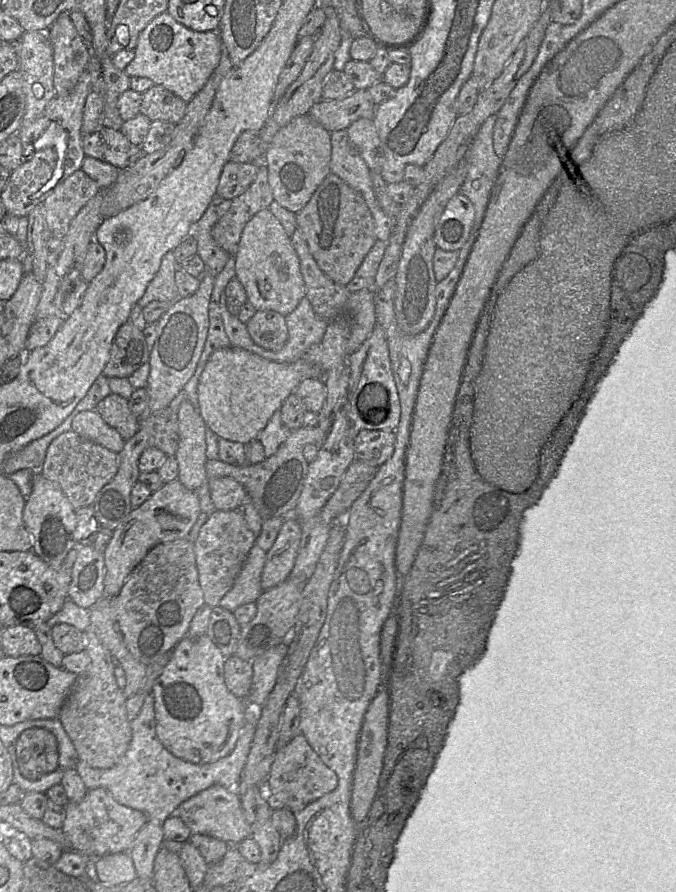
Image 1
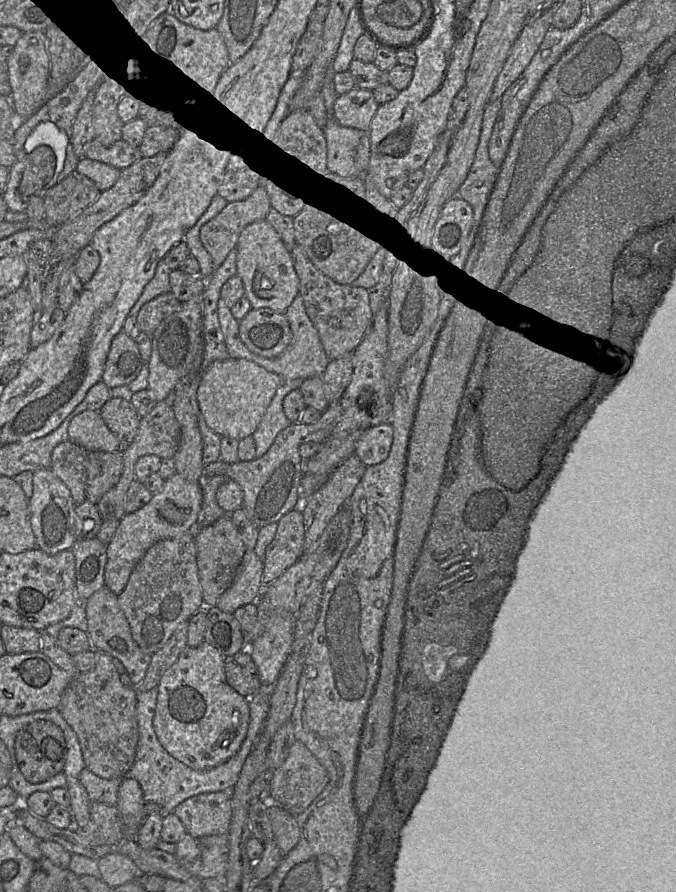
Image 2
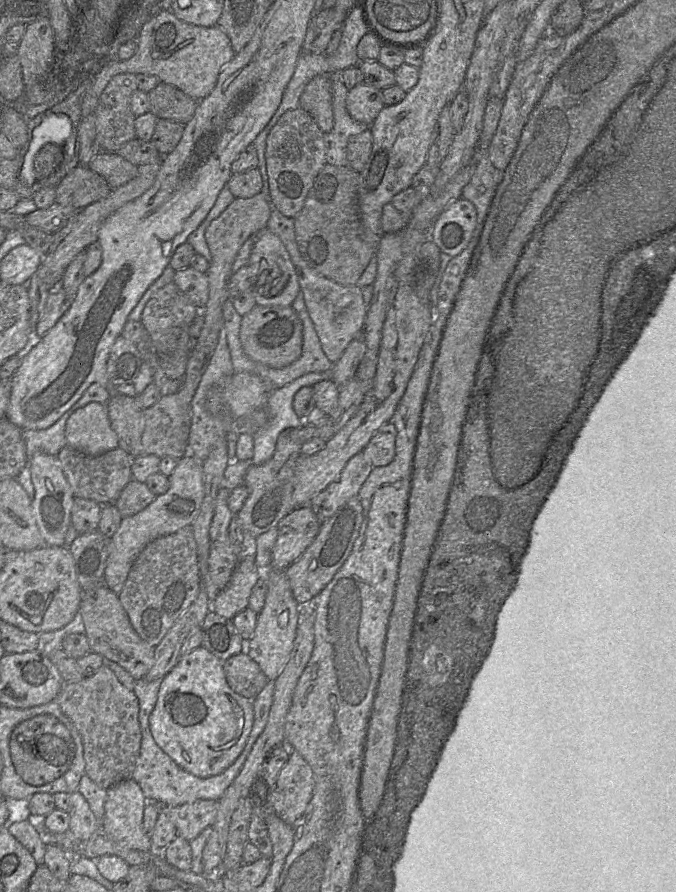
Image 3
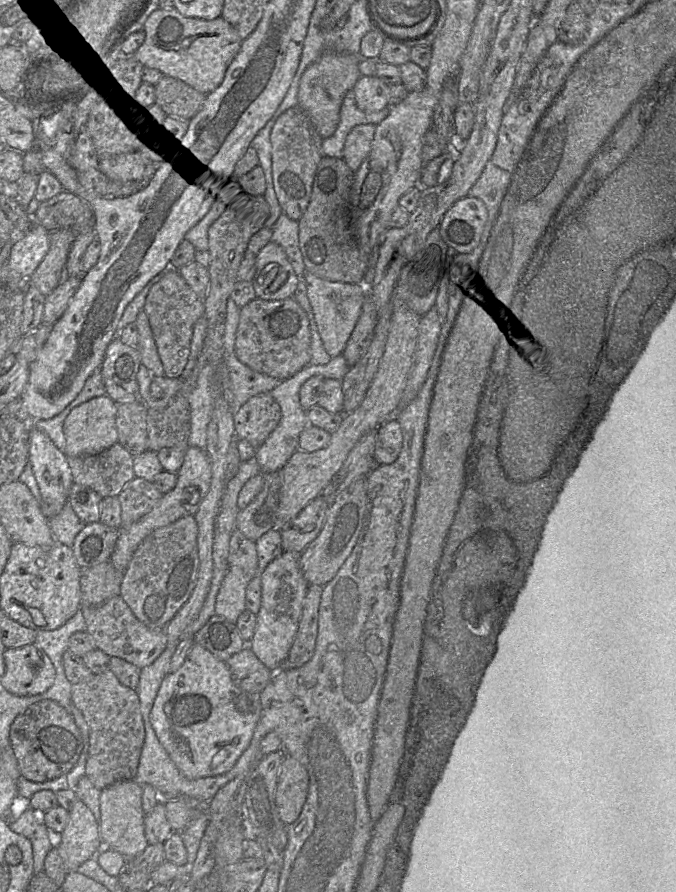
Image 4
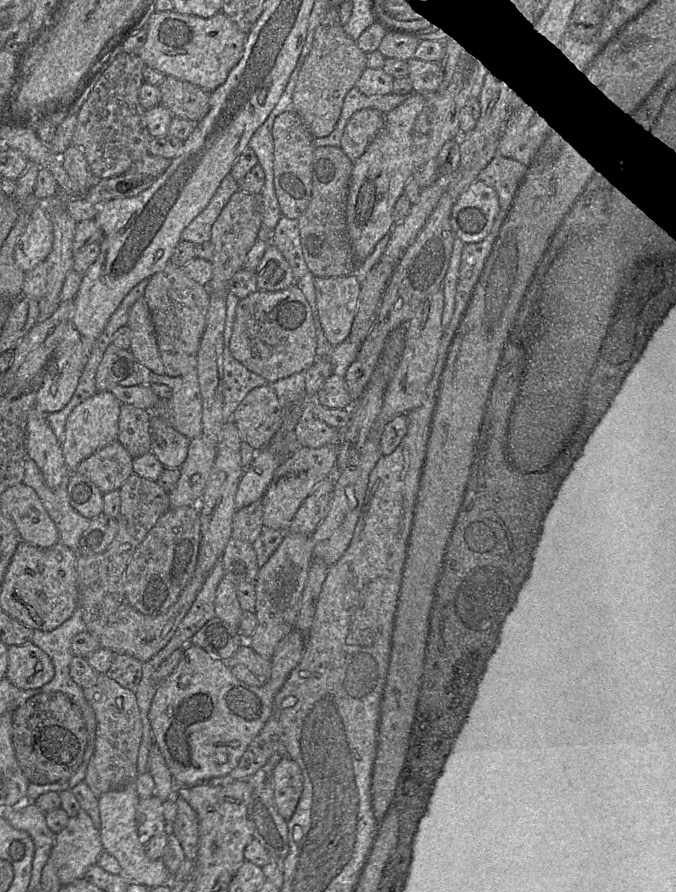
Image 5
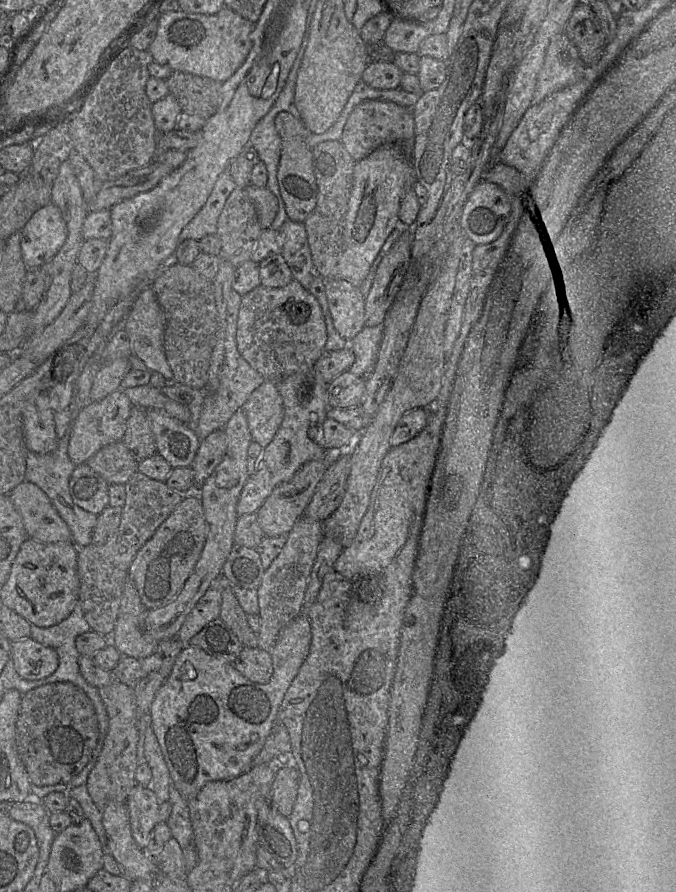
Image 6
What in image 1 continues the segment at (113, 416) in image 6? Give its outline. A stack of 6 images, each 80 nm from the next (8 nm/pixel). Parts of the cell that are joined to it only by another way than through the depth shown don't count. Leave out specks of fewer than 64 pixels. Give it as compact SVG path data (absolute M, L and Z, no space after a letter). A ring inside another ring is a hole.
M95 410L78 414L73 420L71 431L117 454L125 444L119 433L107 425Z

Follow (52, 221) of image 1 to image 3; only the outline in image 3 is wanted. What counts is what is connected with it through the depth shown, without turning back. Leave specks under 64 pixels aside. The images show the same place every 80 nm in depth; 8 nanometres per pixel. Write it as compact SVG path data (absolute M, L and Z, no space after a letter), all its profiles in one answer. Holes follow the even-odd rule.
M87 166L71 169L56 186L55 203L81 210L110 193L111 187Z

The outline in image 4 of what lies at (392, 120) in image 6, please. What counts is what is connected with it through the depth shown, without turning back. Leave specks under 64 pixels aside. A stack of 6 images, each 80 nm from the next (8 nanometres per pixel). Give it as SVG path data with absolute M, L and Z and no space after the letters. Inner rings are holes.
M375 124L357 125L347 135L343 159L353 171L360 167L369 154L376 126Z

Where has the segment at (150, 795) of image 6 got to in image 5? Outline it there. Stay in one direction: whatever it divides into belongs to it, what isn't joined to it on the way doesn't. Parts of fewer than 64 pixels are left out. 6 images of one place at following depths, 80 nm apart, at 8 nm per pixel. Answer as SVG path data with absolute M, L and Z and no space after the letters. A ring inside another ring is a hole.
M152 795L140 799L136 808L136 821L140 842L145 845L154 835L168 831L163 815L163 801Z

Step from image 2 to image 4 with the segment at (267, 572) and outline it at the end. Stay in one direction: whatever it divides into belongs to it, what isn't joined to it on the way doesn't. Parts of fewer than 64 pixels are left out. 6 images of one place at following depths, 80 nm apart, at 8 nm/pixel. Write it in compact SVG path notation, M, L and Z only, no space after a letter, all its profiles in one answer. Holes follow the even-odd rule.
M323 496L310 501L294 518L279 524L283 552L300 554L319 534L325 521L328 502Z

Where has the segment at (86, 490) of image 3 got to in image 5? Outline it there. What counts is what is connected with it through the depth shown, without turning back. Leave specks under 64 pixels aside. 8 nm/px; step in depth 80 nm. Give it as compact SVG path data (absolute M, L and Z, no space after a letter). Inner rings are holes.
M113 441L84 459L75 472L88 477L105 494L119 490L133 473L133 458L118 441Z

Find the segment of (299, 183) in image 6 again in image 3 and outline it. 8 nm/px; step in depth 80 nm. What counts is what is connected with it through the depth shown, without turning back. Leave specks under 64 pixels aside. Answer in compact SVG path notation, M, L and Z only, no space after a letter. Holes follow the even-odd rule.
M301 107L289 110L268 134L265 158L272 210L293 219L302 210L316 176L326 164L324 133Z

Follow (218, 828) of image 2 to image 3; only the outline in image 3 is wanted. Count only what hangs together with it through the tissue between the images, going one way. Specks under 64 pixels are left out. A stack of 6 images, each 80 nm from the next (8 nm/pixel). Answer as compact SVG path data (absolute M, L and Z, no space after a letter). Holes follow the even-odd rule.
M196 800L167 808L178 836L187 841L195 839L203 830L211 828L216 821L218 811L218 800Z

